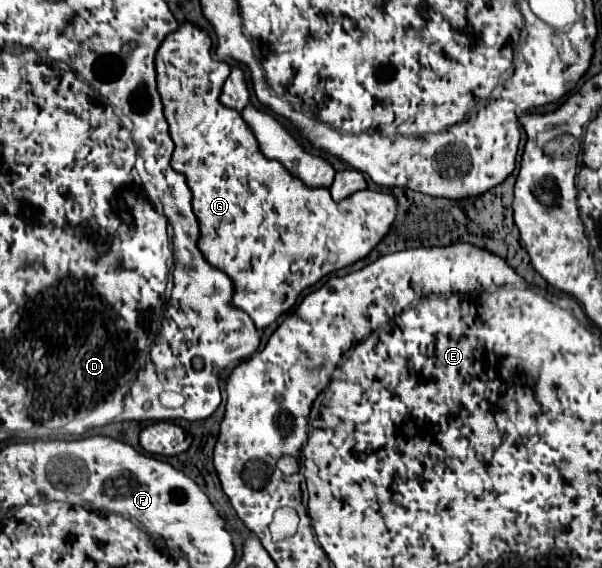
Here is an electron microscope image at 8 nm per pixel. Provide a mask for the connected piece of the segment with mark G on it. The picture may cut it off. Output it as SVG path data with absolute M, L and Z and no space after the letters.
M189 21L181 23L157 49L155 69L165 119L175 143L171 167L185 175L193 193L193 211L201 229L197 247L213 267L233 279L235 293L231 303L245 311L259 331L289 311L301 291L315 285L325 275L365 259L389 233L389 227L397 217L397 199L393 193L363 189L335 203L329 187L309 187L299 177L293 177L279 161L267 159L261 153L259 143L241 113L219 101L231 67L211 51L211 37L207 31Z

